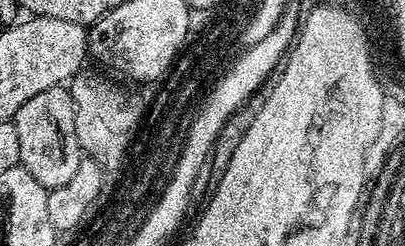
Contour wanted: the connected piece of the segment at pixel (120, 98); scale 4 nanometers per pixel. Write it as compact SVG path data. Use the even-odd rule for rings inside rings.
M83 70L75 75L68 86L70 96L73 98L75 127L77 141L83 153L92 150L98 158L118 158L122 148L133 143L146 114L146 100L140 94L130 95L110 82L92 73Z

